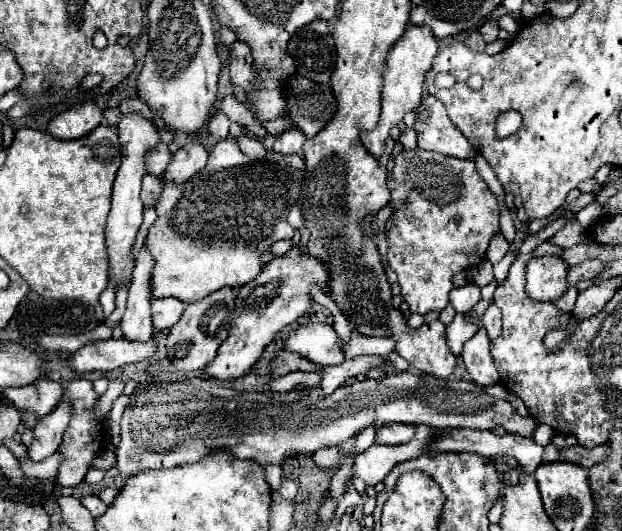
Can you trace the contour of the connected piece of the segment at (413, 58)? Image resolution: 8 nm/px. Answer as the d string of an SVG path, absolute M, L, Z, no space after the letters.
M408 24L404 36L392 46L392 54L386 58L386 70L384 70L380 122L374 130L360 134L362 144L374 158L380 158L386 152L386 140L390 138L390 128L402 126L402 118L420 106L424 94L424 80L428 70L432 68L432 60L436 52L438 52L438 42L432 36L430 28L414 26L414 24Z

